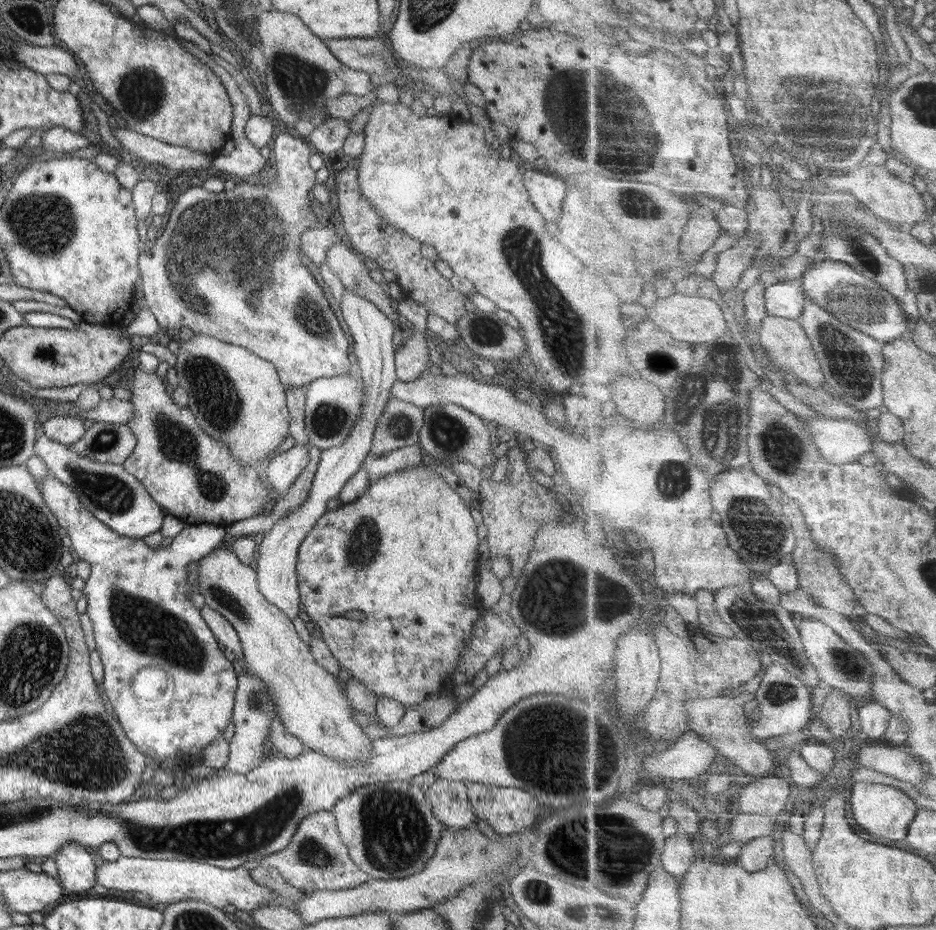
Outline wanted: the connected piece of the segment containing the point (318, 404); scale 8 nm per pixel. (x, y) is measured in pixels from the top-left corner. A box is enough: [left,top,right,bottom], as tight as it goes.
[304,374,365,450]

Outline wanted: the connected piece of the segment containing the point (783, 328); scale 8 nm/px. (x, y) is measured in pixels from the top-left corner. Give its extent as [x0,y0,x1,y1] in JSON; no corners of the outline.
[758,314,828,389]

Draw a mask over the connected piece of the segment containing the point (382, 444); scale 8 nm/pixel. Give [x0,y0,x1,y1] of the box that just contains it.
[369,400,423,456]

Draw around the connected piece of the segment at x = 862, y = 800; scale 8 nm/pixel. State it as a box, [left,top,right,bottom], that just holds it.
[850,782,917,841]

